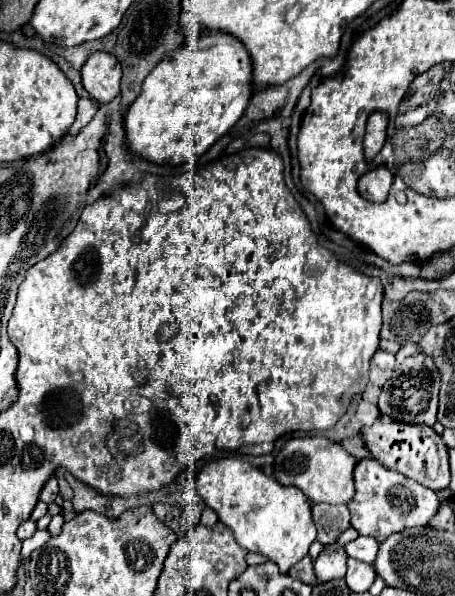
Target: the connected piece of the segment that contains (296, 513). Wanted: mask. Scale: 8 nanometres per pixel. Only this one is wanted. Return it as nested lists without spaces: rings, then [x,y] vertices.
[[[218,458],[208,462],[196,476],[196,488],[206,506],[216,510],[218,520],[234,532],[240,546],[264,554],[270,562],[276,562],[282,572],[288,572],[288,568],[302,560],[316,540],[312,504],[308,504],[304,492],[292,486],[280,486],[278,480],[248,460]]]

